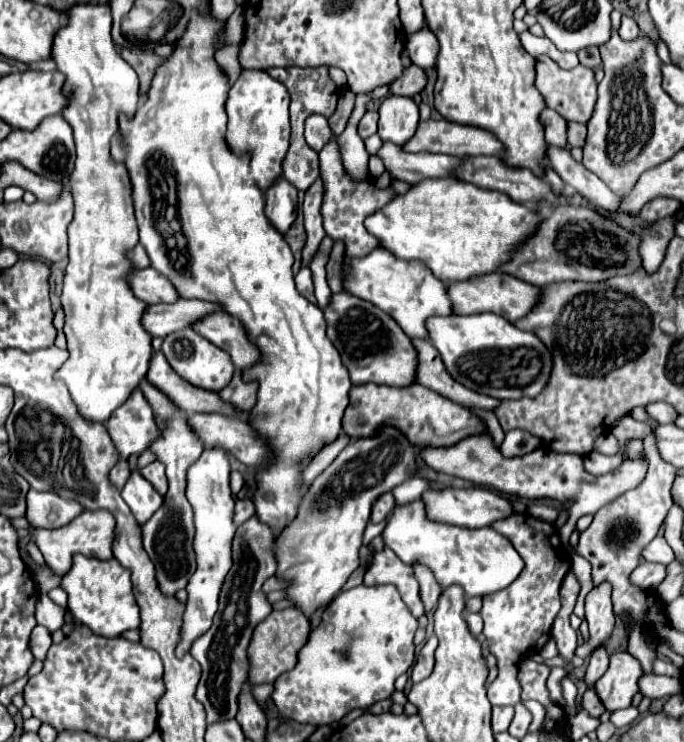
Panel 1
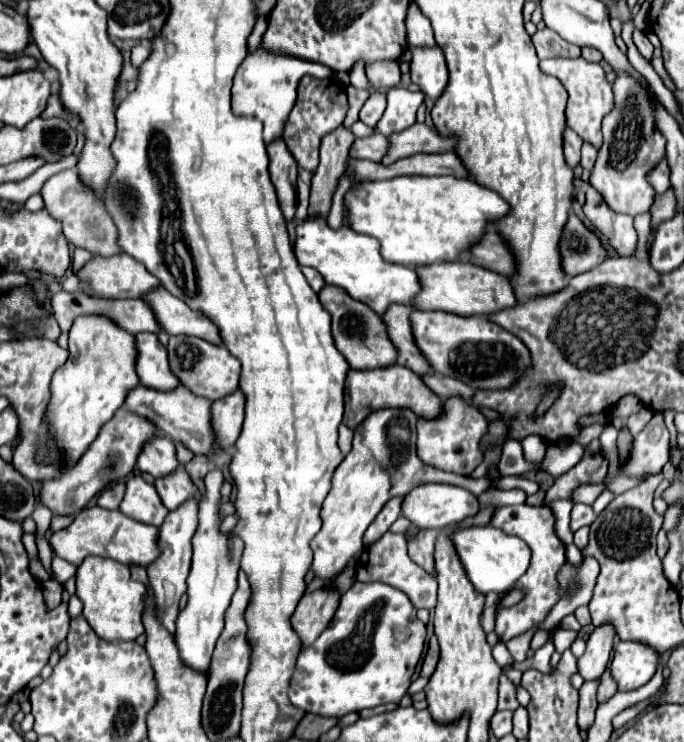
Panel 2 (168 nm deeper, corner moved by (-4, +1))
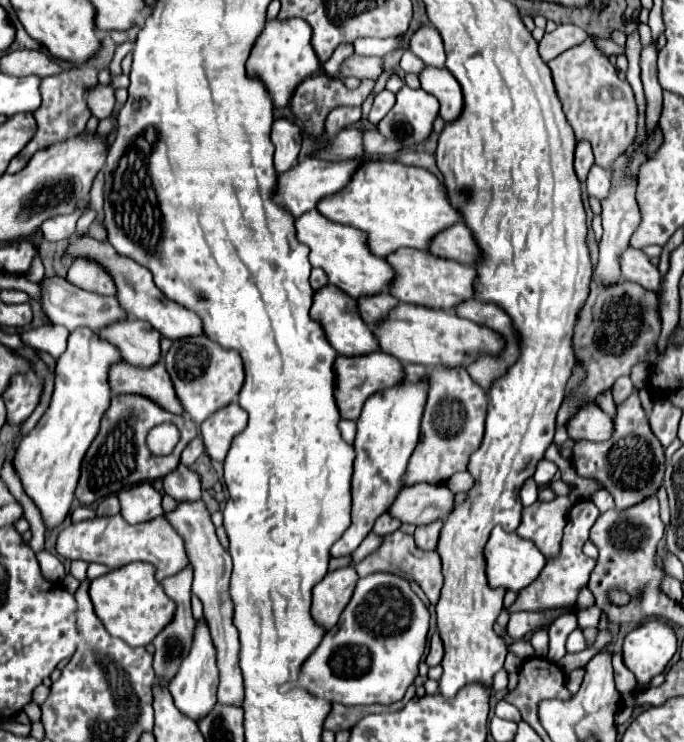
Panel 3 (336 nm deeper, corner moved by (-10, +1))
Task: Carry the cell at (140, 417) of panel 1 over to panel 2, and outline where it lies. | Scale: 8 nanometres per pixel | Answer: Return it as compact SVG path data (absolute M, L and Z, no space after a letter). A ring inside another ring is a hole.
M158 436L158 440L150 440L144 446L144 452L138 460L138 470L152 474L154 478L164 478L176 472L180 462L176 460L174 442L166 436Z

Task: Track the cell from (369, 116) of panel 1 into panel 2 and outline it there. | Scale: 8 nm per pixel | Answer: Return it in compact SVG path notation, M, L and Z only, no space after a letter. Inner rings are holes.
M374 90L370 94L370 98L366 100L366 104L362 106L362 110L360 110L360 120L366 126L374 128L378 124L378 120L382 118L384 108L386 108L386 94L382 90Z

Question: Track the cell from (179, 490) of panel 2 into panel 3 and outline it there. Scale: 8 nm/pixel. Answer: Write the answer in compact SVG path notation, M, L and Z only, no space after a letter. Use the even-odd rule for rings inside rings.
M204 500L182 502L172 512L166 514L166 520L174 526L174 530L182 536L186 544L186 554L190 556L190 564L194 566L194 584L192 592L204 604L204 618L210 626L210 634L214 646L218 650L218 670L220 670L220 686L218 686L218 702L222 704L240 704L242 702L242 670L238 668L238 652L240 640L238 630L234 628L234 602L230 600L230 574L232 574L232 558L224 550L224 546L216 538L216 528L210 520L210 512Z

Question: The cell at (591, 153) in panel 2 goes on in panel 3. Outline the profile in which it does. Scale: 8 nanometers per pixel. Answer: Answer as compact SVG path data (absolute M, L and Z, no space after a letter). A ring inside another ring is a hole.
M596 164L590 168L588 180L586 180L586 190L590 196L596 196L598 200L606 198L608 190L610 190L610 176L604 168L598 168Z

